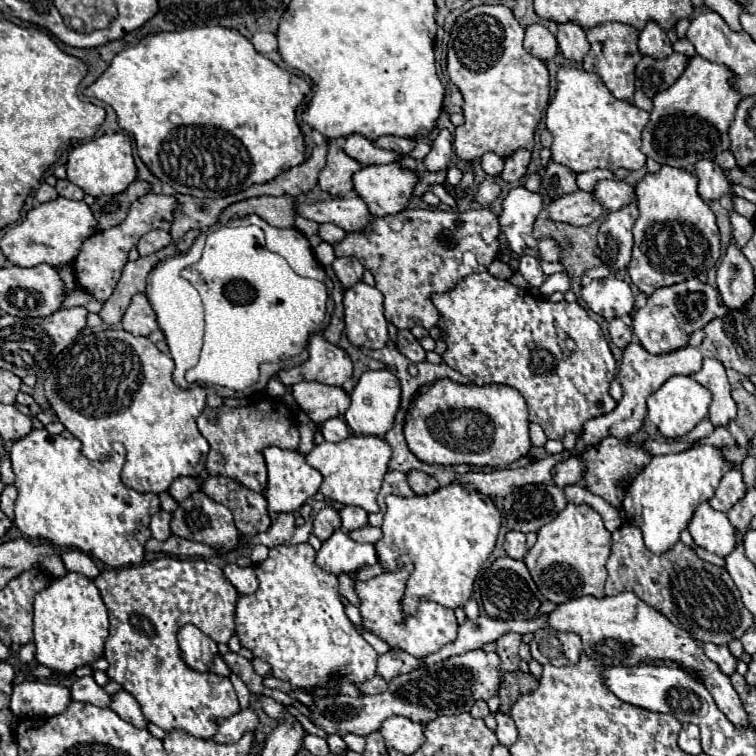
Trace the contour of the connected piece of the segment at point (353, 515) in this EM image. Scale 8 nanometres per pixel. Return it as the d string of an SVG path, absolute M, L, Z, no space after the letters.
M343 507L339 515L341 515L341 527L345 531L361 529L367 525L367 513L361 507Z

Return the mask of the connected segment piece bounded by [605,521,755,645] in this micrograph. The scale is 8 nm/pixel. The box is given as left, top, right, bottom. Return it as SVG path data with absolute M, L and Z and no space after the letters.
M625 521L617 531L611 535L611 557L607 563L607 583L605 583L605 595L617 595L621 591L633 591L639 599L653 605L657 611L669 617L669 621L685 631L689 631L697 641L703 643L715 643L715 645L727 645L731 639L739 639L747 629L753 627L755 619L751 613L747 613L745 605L739 601L739 591L735 589L735 583L731 581L727 569L717 567L713 563L707 563L697 557L697 553L687 547L683 541L677 541L669 551L655 555L651 553L643 543L643 533L639 533L639 527L633 521Z

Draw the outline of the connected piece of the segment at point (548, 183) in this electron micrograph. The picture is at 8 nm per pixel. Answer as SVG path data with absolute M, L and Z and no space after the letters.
M551 159L547 163L547 167L545 167L541 189L551 199L557 199L561 195L573 193L573 191L577 191L577 173L573 169L569 169L569 167L561 165L561 163L555 163Z

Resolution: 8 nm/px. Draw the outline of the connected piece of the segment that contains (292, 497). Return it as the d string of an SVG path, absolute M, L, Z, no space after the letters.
M267 447L267 449L263 449L263 457L267 463L267 471L269 471L269 481L267 481L267 489L265 489L265 499L269 505L269 511L275 511L275 513L297 511L309 497L313 497L319 491L323 475L317 469L313 469L311 465L307 465L307 457L303 453L299 453L297 449Z

